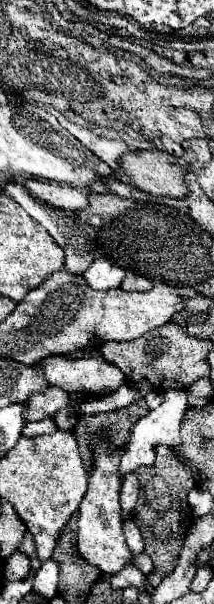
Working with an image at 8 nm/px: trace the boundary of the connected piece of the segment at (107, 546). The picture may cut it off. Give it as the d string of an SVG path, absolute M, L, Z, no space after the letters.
M101 432L91 440L93 444L93 468L89 474L89 488L87 494L81 500L79 506L79 530L77 530L77 550L83 556L85 562L97 566L103 574L117 574L127 564L137 566L145 576L153 570L153 562L149 554L133 554L125 542L123 536L123 520L121 520L121 504L119 504L119 492L123 480L119 478L119 458L121 450L111 446L109 436Z

